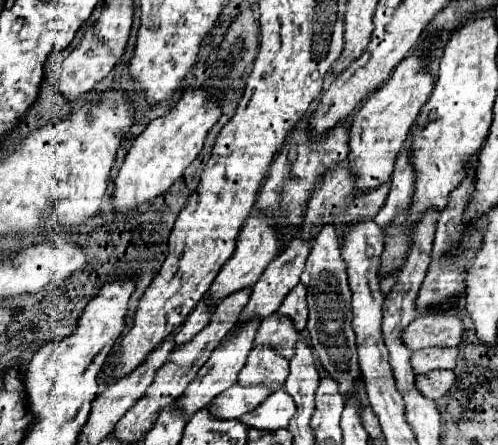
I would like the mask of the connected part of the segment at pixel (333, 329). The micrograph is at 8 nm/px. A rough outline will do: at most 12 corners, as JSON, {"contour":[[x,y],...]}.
{"contour":[[336,226],[300,278],[310,344],[340,392],[360,374]]}

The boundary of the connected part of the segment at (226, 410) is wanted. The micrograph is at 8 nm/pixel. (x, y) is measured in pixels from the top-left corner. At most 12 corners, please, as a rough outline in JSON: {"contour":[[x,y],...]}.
{"contour":[[266,384],[232,386],[212,400],[218,418],[252,412],[272,388]]}

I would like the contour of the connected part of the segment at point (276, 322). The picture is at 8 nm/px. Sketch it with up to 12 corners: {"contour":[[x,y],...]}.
{"contour":[[266,316],[256,344],[268,344],[290,360],[296,344],[292,318]]}

